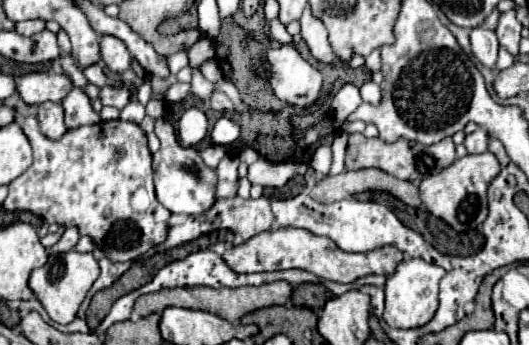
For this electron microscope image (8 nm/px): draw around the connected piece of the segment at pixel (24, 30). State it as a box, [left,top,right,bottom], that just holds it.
[16,18,46,36]

